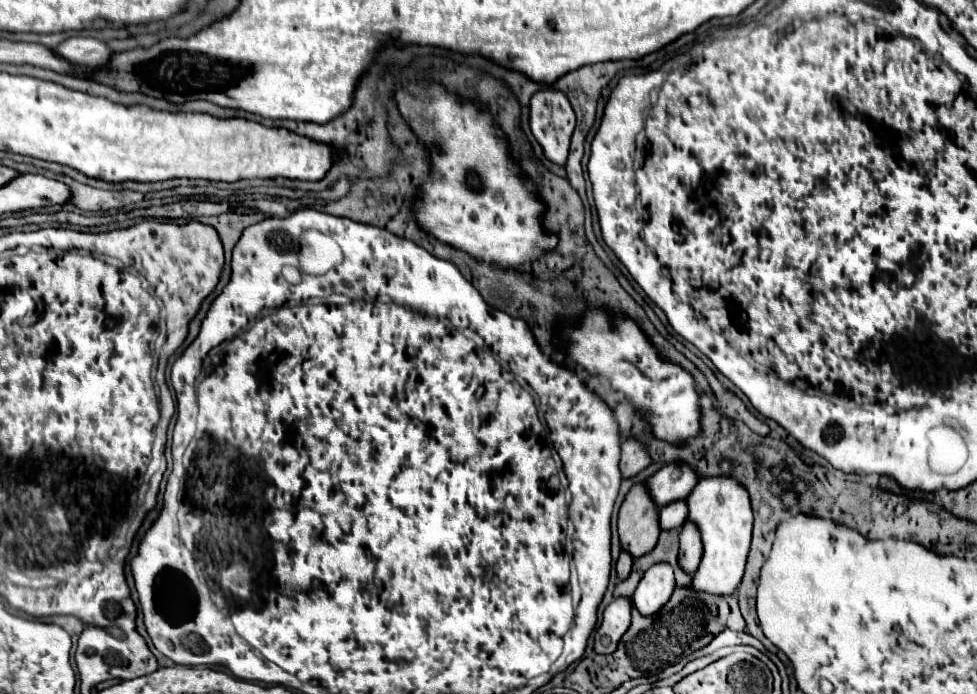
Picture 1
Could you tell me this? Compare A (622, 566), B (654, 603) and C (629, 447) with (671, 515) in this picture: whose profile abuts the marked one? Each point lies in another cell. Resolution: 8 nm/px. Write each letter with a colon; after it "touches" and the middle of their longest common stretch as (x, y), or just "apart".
A: apart
B: apart
C: apart

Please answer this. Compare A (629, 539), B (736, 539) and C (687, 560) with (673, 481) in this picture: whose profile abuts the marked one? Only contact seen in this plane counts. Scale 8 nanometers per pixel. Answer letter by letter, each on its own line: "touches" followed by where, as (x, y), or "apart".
A: touches (651, 495)
B: touches (692, 490)
C: apart

